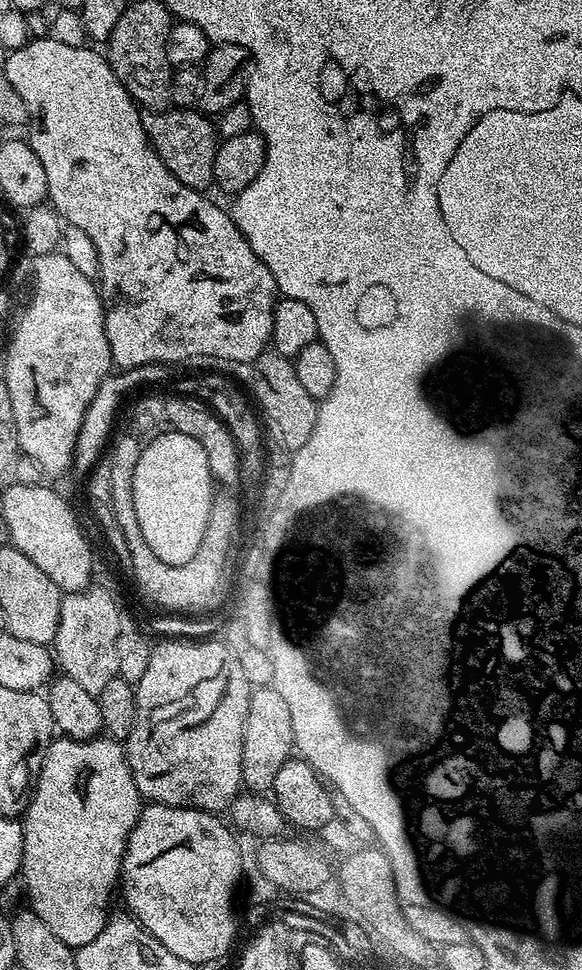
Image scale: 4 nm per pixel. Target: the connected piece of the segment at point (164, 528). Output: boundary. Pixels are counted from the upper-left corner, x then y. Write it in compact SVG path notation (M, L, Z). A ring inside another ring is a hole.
M164 433L142 450L132 476L134 514L146 545L162 562L182 567L198 553L211 516L212 486L207 452L194 437Z

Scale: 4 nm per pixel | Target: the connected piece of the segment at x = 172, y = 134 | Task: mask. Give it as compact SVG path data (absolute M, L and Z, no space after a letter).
M169 107L167 110L145 108L140 113L146 138L152 149L162 158L166 170L186 186L197 190L208 190L214 181L214 154L218 143L215 123L196 108Z

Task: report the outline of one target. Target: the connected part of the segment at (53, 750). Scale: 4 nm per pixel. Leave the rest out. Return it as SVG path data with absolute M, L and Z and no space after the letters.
M67 738L53 739L52 745L48 748L48 753L44 756L44 761L40 764L40 770L36 773L36 779L34 781L34 787L30 792L30 799L26 811L22 816L22 823L24 826L24 866L22 869L22 879L26 889L26 900L29 900L31 911L38 914L38 918L42 918L42 922L46 922L46 926L50 926L50 930L54 930L54 934L58 934L58 938L62 938L62 942L66 942L74 950L86 946L86 942L94 942L94 938L98 938L98 934L104 929L105 924L110 919L110 911L108 912L108 903L112 900L112 887L117 887L120 879L120 863L124 861L124 848L128 845L128 833L132 831L132 828L136 824L136 819L140 816L140 809L142 807L142 797L138 786L134 782L134 774L130 770L128 765L128 753L125 745L121 741L113 740L111 738L97 738L94 740L69 740Z

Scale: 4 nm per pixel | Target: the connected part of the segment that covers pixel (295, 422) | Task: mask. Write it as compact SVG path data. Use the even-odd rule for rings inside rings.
M266 350L251 365L250 371L252 392L256 395L255 407L262 417L267 435L269 432L274 443L281 444L289 450L303 446L312 437L316 425L318 401L310 394L306 394L302 382L298 382L295 363L287 356L279 356L275 350Z

